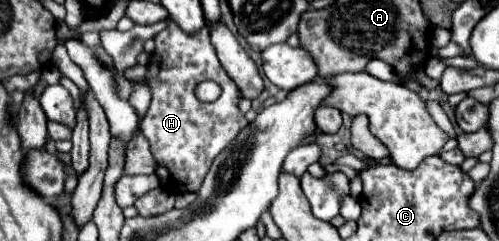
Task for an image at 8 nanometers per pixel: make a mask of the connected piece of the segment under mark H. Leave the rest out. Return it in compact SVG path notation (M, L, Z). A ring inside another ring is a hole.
M169 21L169 27L153 39L155 51L151 53L147 73L143 79L137 79L137 83L147 85L151 91L151 105L141 121L141 129L149 139L151 153L157 163L155 175L159 177L161 187L171 193L197 193L213 159L247 125L243 113L237 109L241 95L221 67L207 27L199 33L187 35ZM205 79L219 83L223 89L221 97L213 103L201 103L193 95L195 85Z

